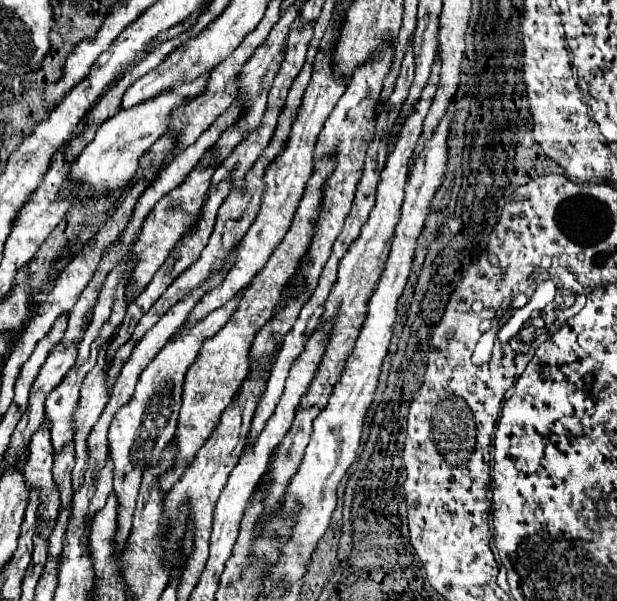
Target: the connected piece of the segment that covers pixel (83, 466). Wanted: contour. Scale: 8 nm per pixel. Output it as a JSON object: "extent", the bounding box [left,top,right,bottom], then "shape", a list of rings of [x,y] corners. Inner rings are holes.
{"extent":[71,344,109,492],"shape":[[[107,344],[101,346],[99,362],[95,368],[85,376],[81,386],[81,398],[77,404],[77,410],[73,414],[73,442],[75,442],[75,468],[71,478],[71,488],[77,492],[83,486],[83,476],[87,470],[87,434],[95,426],[97,418],[101,416],[109,396],[105,386],[105,350]]]}

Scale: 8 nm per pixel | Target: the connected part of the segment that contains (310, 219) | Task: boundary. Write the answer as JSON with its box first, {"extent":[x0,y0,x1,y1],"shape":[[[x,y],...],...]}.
{"extent":[157,162,327,494],"shape":[[[321,162],[317,166],[317,170],[313,172],[313,176],[309,178],[309,182],[305,186],[305,194],[299,202],[299,208],[295,210],[293,222],[291,222],[285,238],[281,240],[281,244],[271,252],[267,264],[257,272],[257,276],[251,280],[251,284],[247,284],[237,294],[239,306],[235,308],[235,312],[231,314],[227,324],[215,336],[211,336],[203,342],[195,362],[189,366],[189,370],[185,374],[185,384],[183,384],[183,402],[181,402],[179,420],[177,420],[177,432],[169,444],[169,446],[175,446],[173,448],[173,452],[175,452],[173,466],[163,470],[157,476],[161,494],[167,494],[173,488],[173,484],[179,482],[179,478],[191,466],[195,452],[205,444],[205,440],[215,430],[219,414],[229,406],[231,394],[235,394],[235,386],[239,386],[239,382],[243,382],[243,378],[247,374],[247,350],[251,346],[251,338],[255,336],[255,330],[259,330],[259,326],[263,322],[267,322],[267,318],[271,316],[271,310],[277,304],[281,288],[285,286],[285,280],[291,278],[291,274],[297,266],[297,260],[303,256],[303,252],[307,250],[307,242],[311,240],[311,226],[313,226],[315,214],[319,210],[319,182],[323,182],[323,174],[327,174],[327,162]]]}

